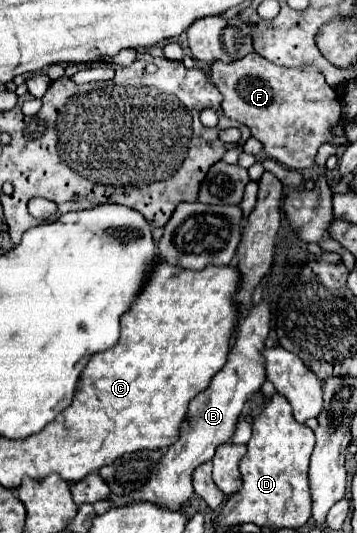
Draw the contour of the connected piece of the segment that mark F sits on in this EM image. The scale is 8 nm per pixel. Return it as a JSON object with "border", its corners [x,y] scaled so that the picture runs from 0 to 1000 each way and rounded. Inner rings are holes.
{"border":[[[703,99],[681,111],[591,122],[591,152],[619,171],[619,205],[641,223],[658,223],[703,242],[754,295],[776,298],[810,317],[877,313],[899,268],[927,265],[922,242],[955,220],[955,189],[944,174],[910,156],[882,126],[782,126],[742,107]]]}

